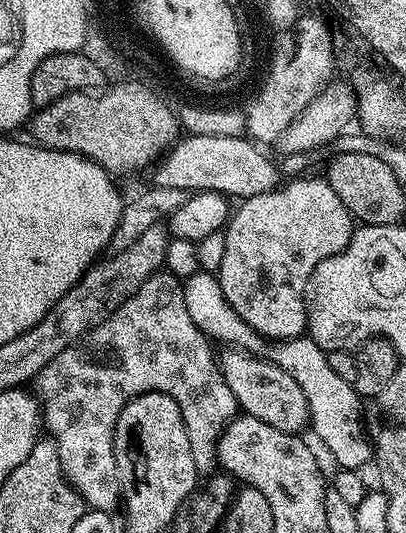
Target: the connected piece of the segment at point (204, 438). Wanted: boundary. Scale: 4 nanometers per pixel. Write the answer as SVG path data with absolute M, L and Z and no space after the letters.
M169 272L152 275L132 297L122 303L94 329L83 334L60 356L46 365L36 379L36 397L42 408L45 433L54 441L60 452L66 481L85 500L91 510L114 512L122 500L122 481L118 479L118 465L114 455L114 433L120 412L136 396L148 392L160 392L172 396L182 409L182 418L192 435L194 459L200 472L215 469L218 460L218 437L222 435L230 419L239 413L236 396L222 375L222 367L216 357L211 339L188 316L188 304L184 304L183 283Z

